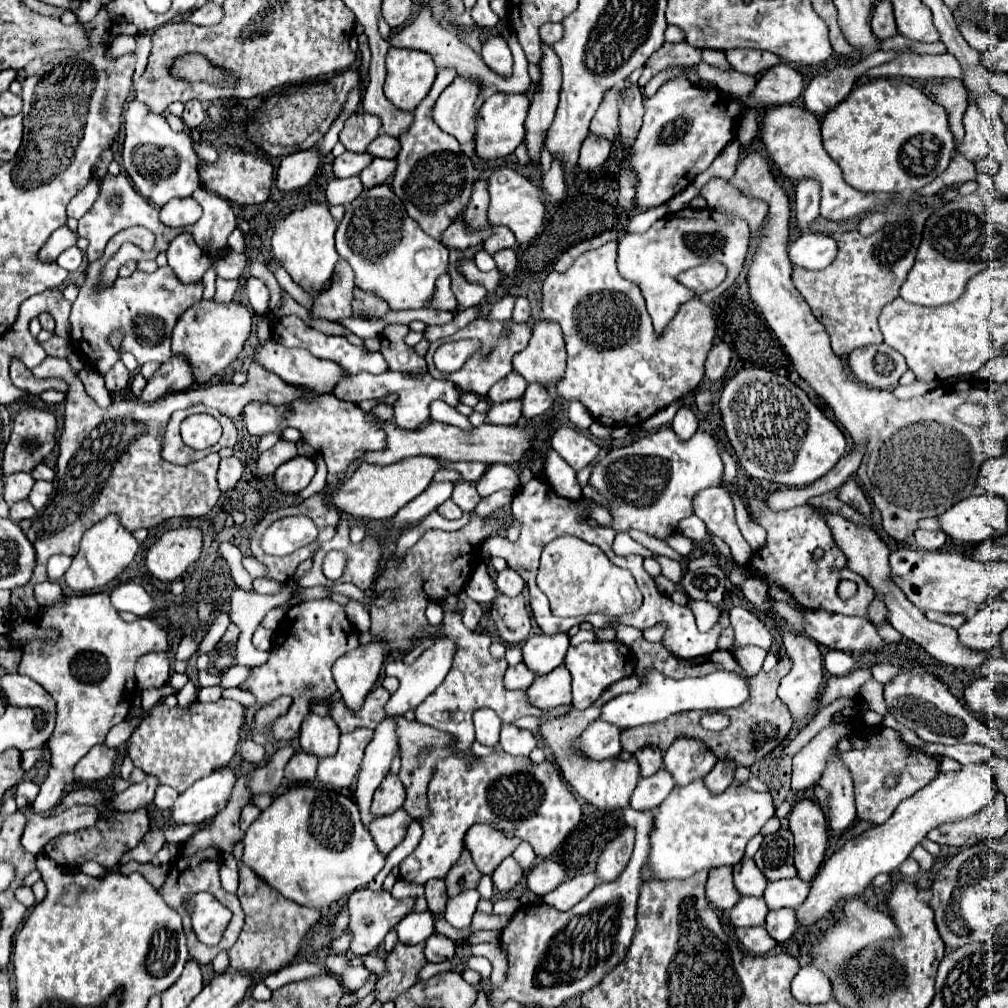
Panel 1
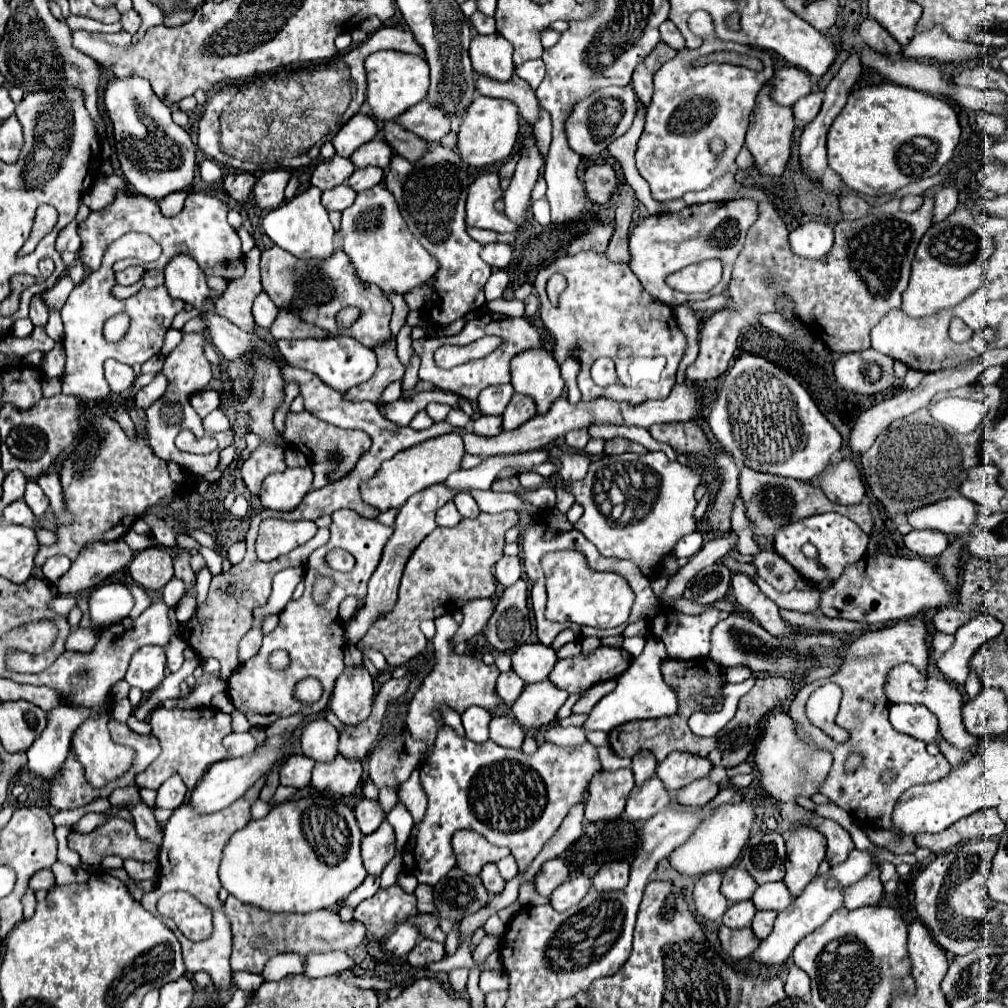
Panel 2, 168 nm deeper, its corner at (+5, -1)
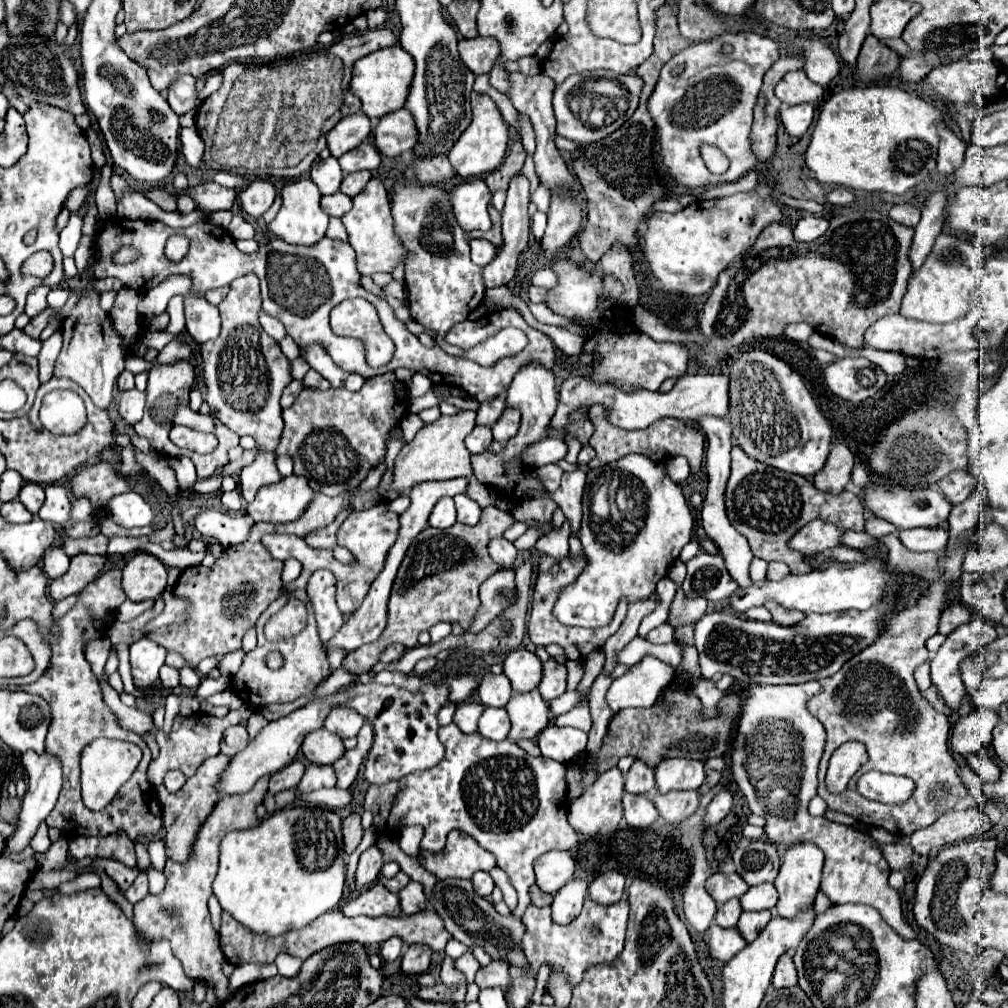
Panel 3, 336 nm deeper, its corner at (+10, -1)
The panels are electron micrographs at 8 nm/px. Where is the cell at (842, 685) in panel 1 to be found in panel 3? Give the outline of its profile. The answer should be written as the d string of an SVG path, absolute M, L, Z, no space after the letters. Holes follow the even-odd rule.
M978 486L976 492L968 500L952 508L952 514L948 518L950 540L948 540L946 550L938 558L938 568L942 576L930 584L930 588L920 596L920 600L914 606L904 608L884 618L882 632L876 638L876 642L872 642L866 650L858 652L854 658L850 658L834 676L822 678L820 680L822 692L806 702L806 708L810 710L810 714L822 722L828 734L826 750L824 750L820 772L818 772L818 780L820 780L818 796L826 800L830 808L854 816L858 822L866 824L868 828L884 828L892 834L908 838L912 832L934 824L944 812L952 810L956 802L968 794L968 790L964 788L964 784L960 782L956 774L958 764L952 758L952 752L948 746L950 724L946 716L938 714L926 702L926 698L922 698L922 694L918 692L914 670L920 664L928 662L926 640L938 632L938 618L946 604L946 592L950 584L954 584L958 576L962 574L962 558L968 546L962 546L960 542L966 532L978 530L980 508L982 508L984 498L986 498L986 492L982 492ZM848 740L858 740L868 748L868 762L850 780L846 792L830 794L824 784L828 760L834 748L838 748L840 744ZM868 770L880 770L888 774L906 776L914 780L916 788L912 796L902 804L870 802L856 792L856 780ZM936 784L946 784L946 798L932 800L930 794Z

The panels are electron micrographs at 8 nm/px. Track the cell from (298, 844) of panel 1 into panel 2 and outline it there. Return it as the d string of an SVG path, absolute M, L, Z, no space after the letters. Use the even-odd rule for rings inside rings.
M327 796L289 800L229 838L219 880L231 896L271 914L335 908L367 876L359 852L361 836L353 812L341 802Z

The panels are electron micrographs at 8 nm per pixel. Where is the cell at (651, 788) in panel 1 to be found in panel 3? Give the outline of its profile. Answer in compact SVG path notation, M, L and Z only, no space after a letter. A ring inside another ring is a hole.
M624 794L624 818L630 826L646 828L658 818L658 810L644 794Z

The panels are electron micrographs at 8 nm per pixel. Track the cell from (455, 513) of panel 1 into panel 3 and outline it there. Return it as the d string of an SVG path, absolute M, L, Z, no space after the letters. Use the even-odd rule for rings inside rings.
M442 498L432 514L430 514L430 526L434 528L450 528L456 522L456 508L454 508L454 500L452 498Z

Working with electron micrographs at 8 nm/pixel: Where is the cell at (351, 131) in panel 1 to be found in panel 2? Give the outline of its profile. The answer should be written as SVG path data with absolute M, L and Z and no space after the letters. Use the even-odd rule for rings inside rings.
M355 114L333 138L333 146L339 156L349 158L361 144L373 140L377 134L377 122L371 116Z

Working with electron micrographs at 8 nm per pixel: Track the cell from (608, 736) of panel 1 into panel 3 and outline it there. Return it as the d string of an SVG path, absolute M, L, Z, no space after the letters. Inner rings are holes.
M456 724L442 726L438 736L446 750L438 766L418 770L386 786L370 786L364 808L374 812L374 824L382 834L386 834L386 826L422 824L424 838L420 848L426 852L442 852L446 836L454 828L470 834L496 856L496 864L508 874L518 892L518 906L512 916L522 918L530 904L528 888L534 884L532 862L548 850L570 850L578 842L578 832L567 820L564 764L544 756L528 756L510 740L496 744L480 734L468 736ZM508 808L514 812L510 814L512 822L508 822ZM528 810L535 812L531 820L516 818L518 812Z

